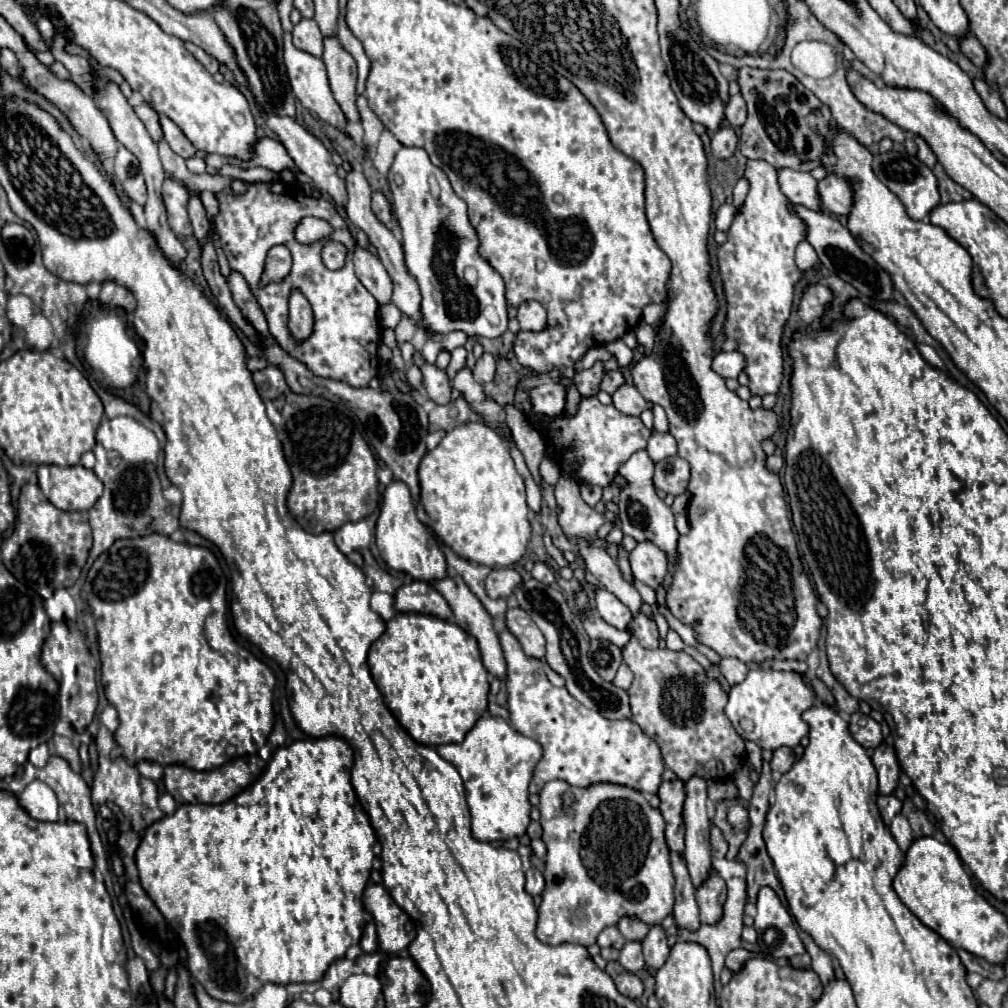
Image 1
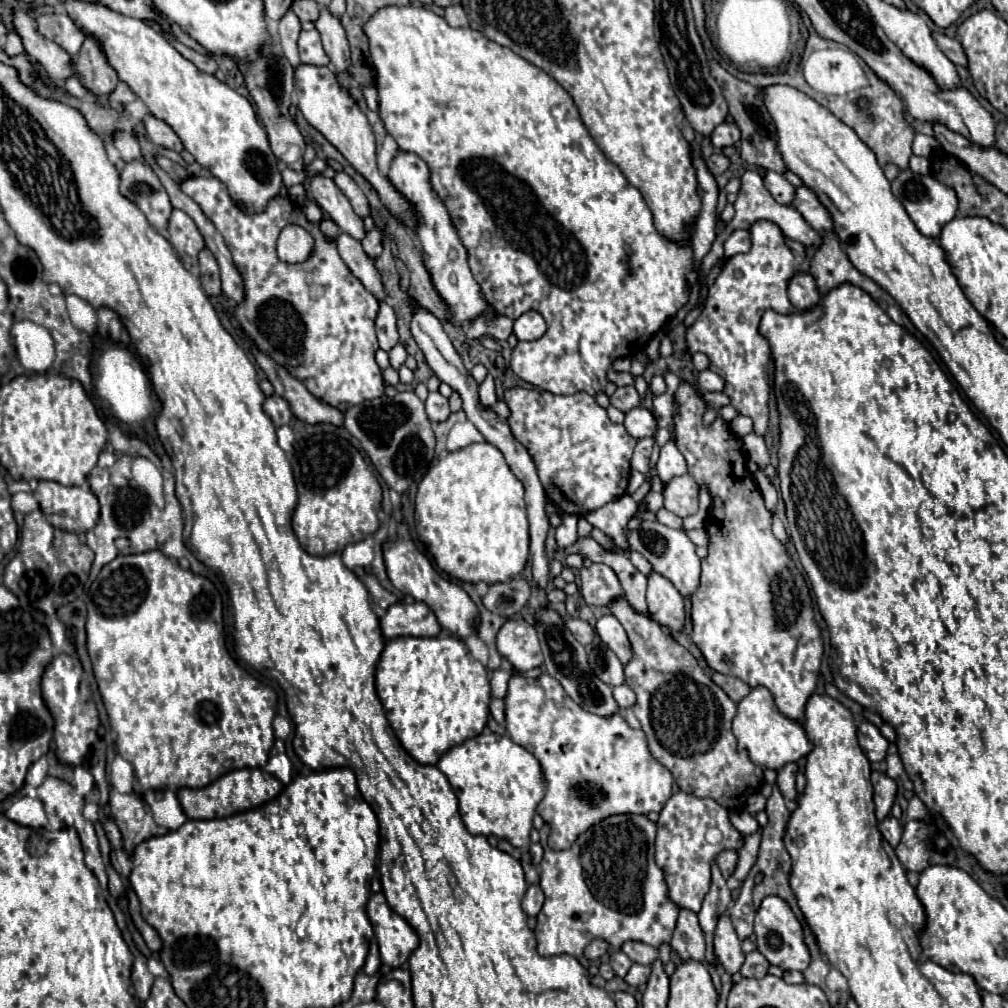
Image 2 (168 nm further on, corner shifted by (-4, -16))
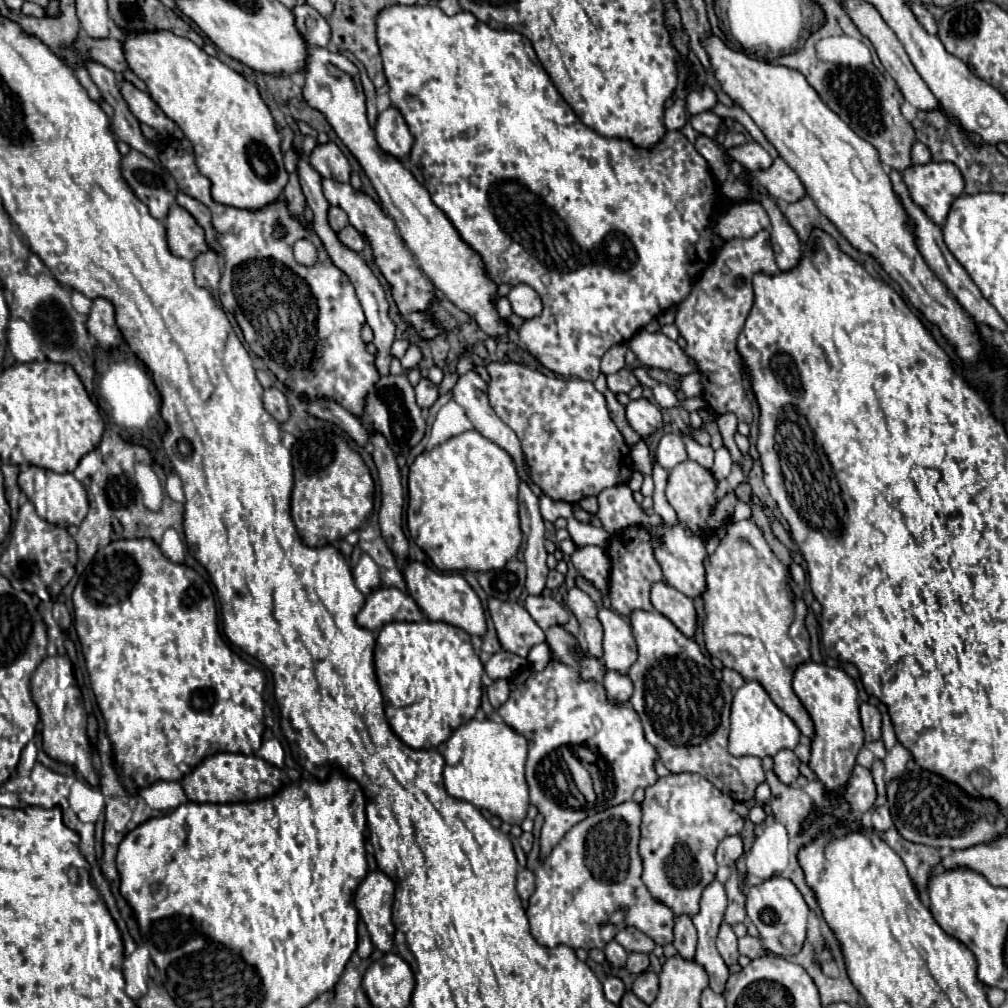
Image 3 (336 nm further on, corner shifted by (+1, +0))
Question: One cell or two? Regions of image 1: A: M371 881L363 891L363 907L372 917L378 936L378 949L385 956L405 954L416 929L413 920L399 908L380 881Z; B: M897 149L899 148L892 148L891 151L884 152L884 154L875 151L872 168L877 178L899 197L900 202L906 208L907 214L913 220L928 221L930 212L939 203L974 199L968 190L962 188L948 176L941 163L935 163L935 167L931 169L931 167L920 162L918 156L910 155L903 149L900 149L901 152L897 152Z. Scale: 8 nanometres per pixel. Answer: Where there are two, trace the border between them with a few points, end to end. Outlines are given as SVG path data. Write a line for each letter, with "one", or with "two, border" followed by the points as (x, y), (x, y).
A: one
B: two, border (932, 169), (931, 171), (937, 181), (940, 202)

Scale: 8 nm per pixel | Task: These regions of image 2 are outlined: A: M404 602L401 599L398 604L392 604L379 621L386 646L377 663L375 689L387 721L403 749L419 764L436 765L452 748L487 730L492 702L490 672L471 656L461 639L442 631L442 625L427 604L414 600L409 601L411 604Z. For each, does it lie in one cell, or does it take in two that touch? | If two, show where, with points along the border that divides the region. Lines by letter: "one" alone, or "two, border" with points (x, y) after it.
A: two, border (443, 633), (427, 637), (401, 635), (386, 640)

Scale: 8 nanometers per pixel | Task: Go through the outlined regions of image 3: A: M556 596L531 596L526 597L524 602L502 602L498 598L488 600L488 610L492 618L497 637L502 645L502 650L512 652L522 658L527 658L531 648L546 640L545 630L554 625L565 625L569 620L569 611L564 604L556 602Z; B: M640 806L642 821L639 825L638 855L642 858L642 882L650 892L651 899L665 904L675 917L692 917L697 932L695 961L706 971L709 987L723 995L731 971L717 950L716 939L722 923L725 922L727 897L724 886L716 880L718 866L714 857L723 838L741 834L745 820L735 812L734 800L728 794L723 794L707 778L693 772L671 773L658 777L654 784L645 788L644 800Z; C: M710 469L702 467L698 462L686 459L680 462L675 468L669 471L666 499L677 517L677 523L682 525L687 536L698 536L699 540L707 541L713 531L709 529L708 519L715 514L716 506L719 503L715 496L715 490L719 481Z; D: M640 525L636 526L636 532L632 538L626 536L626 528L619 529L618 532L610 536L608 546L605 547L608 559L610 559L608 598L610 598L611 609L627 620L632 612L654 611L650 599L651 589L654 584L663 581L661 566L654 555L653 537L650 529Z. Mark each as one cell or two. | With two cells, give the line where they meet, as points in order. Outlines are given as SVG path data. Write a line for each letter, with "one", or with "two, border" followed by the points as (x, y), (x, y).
A: two, border (522, 603), (523, 608), (533, 621), (544, 631)
B: two, border (715, 879), (701, 893), (699, 908), (693, 917)
C: one
D: one

